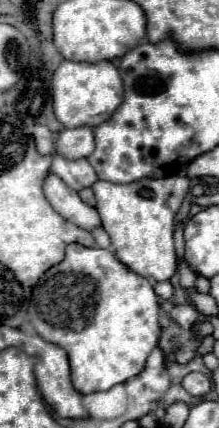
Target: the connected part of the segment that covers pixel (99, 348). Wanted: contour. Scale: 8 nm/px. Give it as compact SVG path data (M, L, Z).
M69 244L65 250L65 260L49 268L33 288L29 316L35 332L67 350L71 364L71 382L77 392L93 394L101 390L111 390L115 384L137 376L147 362L147 356L157 346L159 328L159 300L153 292L151 280L127 270L111 250L85 248L81 244Z

